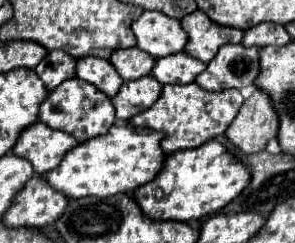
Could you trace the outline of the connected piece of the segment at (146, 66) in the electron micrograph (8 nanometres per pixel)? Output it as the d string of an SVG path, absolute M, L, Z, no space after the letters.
M125 48L125 50L115 50L109 58L109 62L115 66L115 70L121 74L123 80L137 80L145 74L151 72L155 60L141 52L139 48Z

